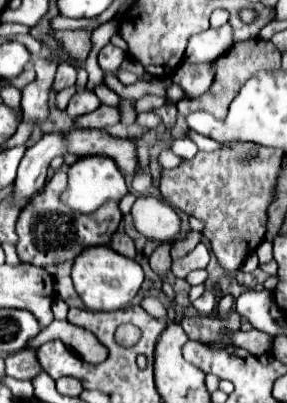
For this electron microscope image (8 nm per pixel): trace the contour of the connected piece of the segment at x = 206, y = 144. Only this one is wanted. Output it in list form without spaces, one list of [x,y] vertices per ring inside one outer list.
[[[191,129],[187,131],[187,137],[189,137],[189,139],[193,139],[201,151],[217,151],[217,149],[221,149],[221,147],[223,147],[219,141],[215,141],[215,139],[207,139],[207,137],[203,137],[203,135],[199,135],[199,133],[195,133],[195,131],[191,131]]]

